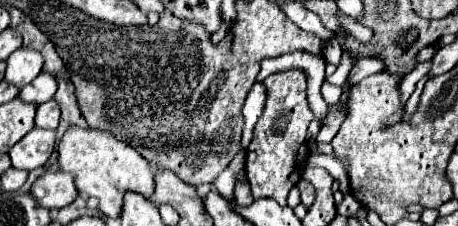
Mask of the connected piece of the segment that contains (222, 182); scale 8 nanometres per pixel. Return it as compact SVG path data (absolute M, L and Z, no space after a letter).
M238 155L232 165L229 165L224 170L224 175L220 175L216 181L214 181L214 187L216 191L226 197L226 199L234 199L234 186L235 186L235 176L237 175L240 167L244 167L244 155Z

